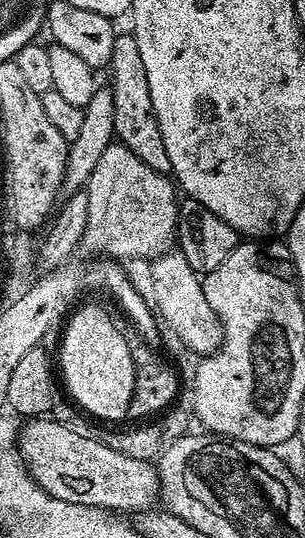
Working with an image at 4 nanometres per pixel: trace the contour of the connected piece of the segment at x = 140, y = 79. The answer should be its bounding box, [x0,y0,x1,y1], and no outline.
[108,34,169,173]

